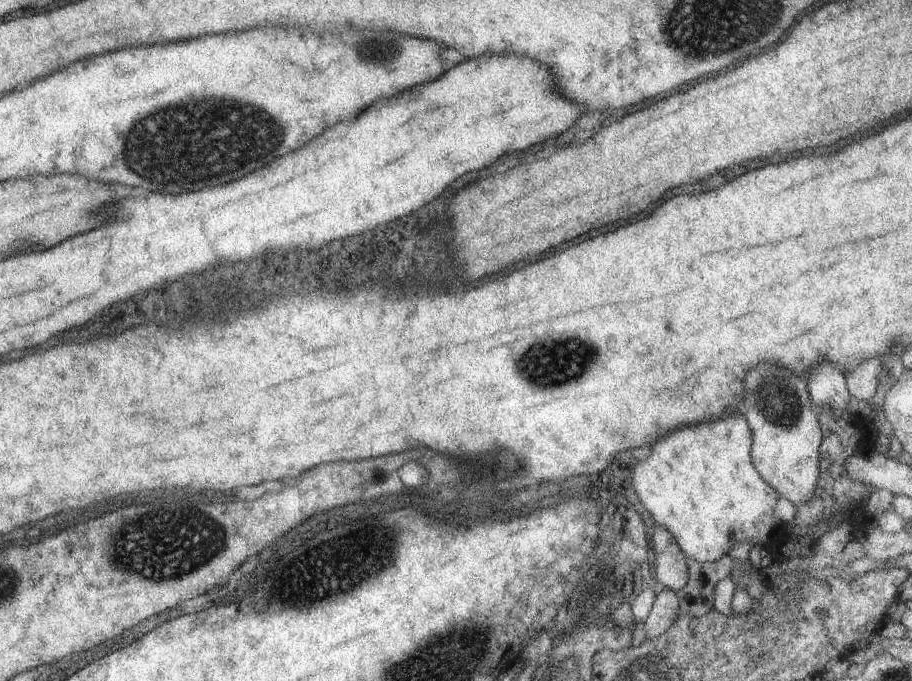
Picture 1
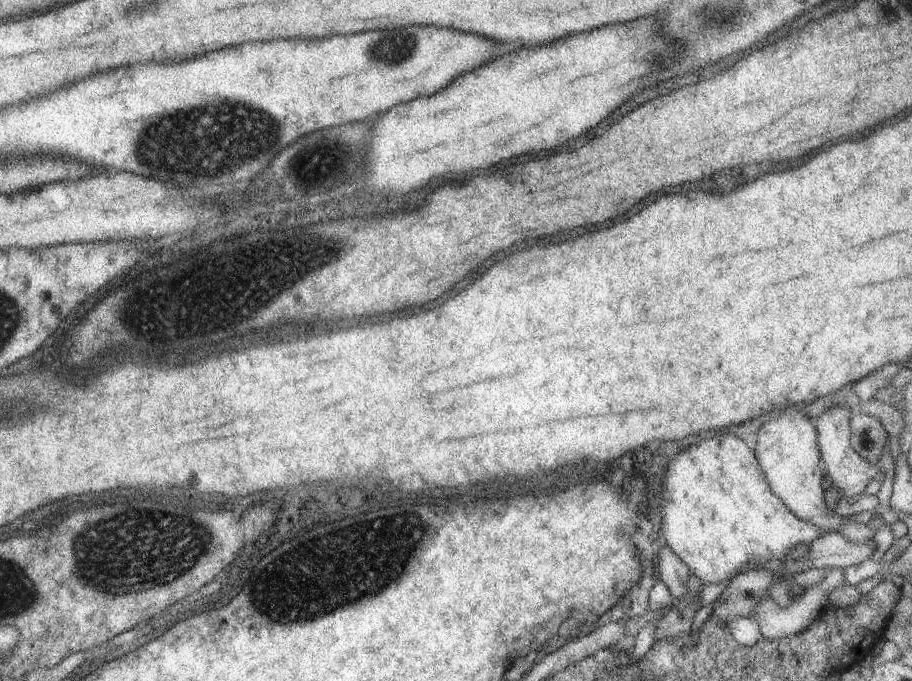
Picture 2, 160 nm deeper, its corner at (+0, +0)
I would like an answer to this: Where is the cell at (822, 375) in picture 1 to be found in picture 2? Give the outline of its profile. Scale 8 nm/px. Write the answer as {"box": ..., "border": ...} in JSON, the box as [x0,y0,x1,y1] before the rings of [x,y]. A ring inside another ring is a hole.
{"box":[816,398,879,505],"border":[[[837,398],[838,401],[836,402],[836,406],[831,408],[831,410],[825,411],[824,414],[819,416],[816,420],[816,441],[817,441],[817,446],[819,447],[819,452],[820,452],[820,457],[822,460],[822,473],[824,475],[828,476],[828,479],[831,481],[831,486],[834,486],[834,488],[838,491],[838,496],[840,497],[839,500],[837,500],[837,504],[840,505],[841,503],[844,503],[846,499],[854,499],[856,496],[859,496],[863,492],[863,488],[869,484],[871,479],[873,479],[876,476],[877,469],[879,468],[879,465],[873,465],[871,466],[869,463],[865,462],[861,456],[859,456],[852,448],[850,445],[850,424],[848,423],[849,420],[853,419],[853,410],[848,410],[846,408],[843,408],[840,406],[840,398]]]}

